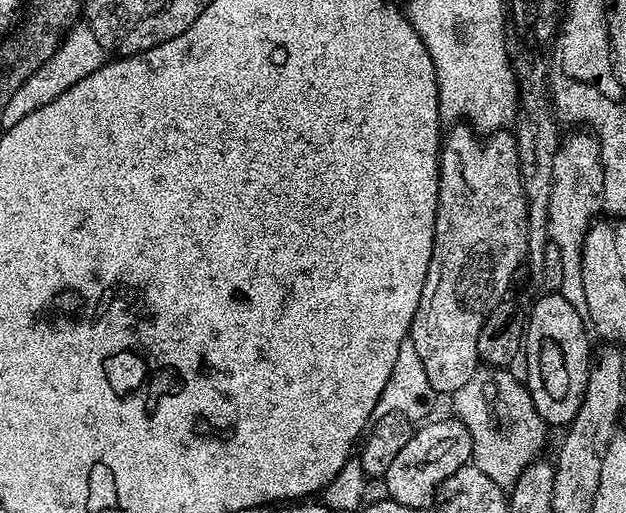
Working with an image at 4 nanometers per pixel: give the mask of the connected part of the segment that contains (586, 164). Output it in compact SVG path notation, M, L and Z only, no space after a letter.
M580 130L577 136L563 141L556 157L552 173L554 188L550 190L550 206L548 207L548 235L551 243L560 247L562 258L562 286L559 295L570 302L580 313L586 313L586 290L580 288L580 271L582 270L582 254L584 239L594 226L595 218L604 208L604 167L600 161L600 142L595 135Z

